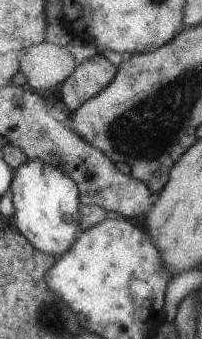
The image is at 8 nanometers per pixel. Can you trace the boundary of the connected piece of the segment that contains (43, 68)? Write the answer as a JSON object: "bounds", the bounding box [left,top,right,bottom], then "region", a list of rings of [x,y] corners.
{"bounds":[21,42,78,92],"region":[[[46,42],[26,47],[21,61],[27,86],[37,92],[62,85],[78,66],[68,49]]]}

